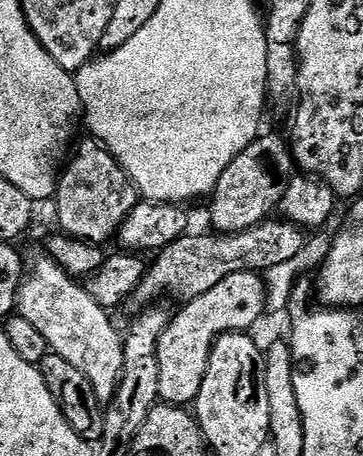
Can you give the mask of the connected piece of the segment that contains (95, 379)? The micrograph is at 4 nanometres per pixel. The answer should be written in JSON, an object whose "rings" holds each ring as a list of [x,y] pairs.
{"rings":[[[38,257],[34,265],[28,266],[27,276],[17,292],[16,312],[43,334],[52,352],[87,375],[91,387],[95,387],[95,399],[99,399],[101,406],[108,406],[123,375],[122,330],[113,326],[110,310],[99,307],[99,303],[87,295],[84,284],[61,270],[50,257]]]}

